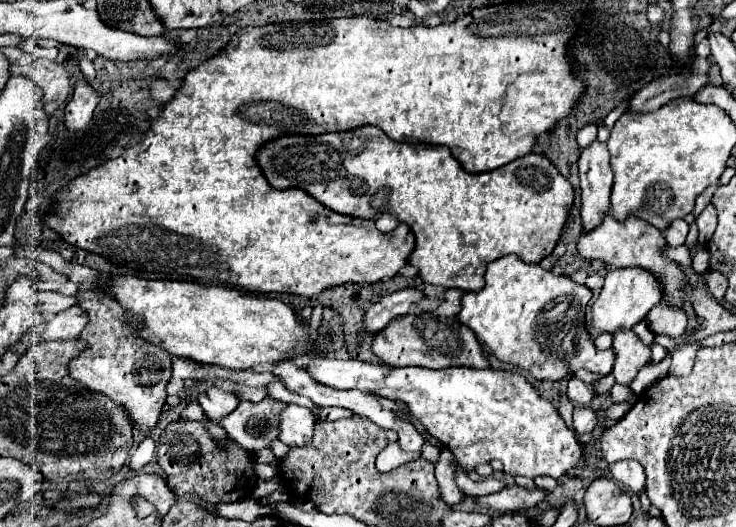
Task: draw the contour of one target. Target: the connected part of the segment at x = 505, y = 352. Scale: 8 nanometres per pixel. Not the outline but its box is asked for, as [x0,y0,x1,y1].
[459,255,615,381]

